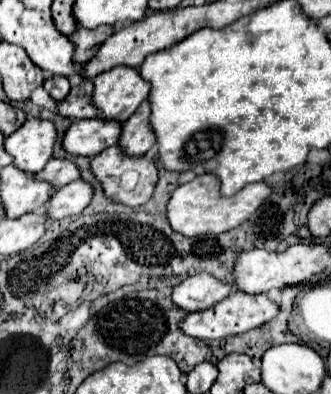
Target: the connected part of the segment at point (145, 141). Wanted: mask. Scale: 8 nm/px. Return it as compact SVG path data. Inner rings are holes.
M142 102L136 114L132 114L124 124L118 140L118 148L126 156L144 156L154 146L154 134L148 124L150 118L150 106L148 102Z

